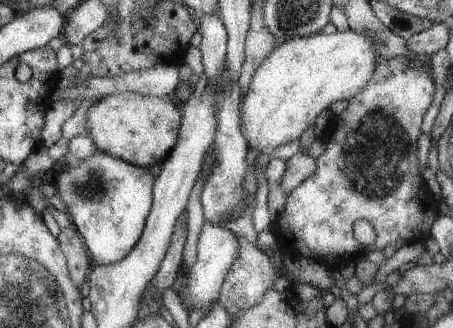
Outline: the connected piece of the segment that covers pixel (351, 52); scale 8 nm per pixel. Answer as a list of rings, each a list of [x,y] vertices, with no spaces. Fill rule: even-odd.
[[[351,28],[332,34],[319,32],[305,37],[293,37],[274,48],[258,64],[240,104],[240,129],[246,138],[248,151],[257,149],[271,152],[277,146],[299,138],[314,124],[315,118],[323,110],[329,109],[330,104],[337,100],[350,99],[366,85],[373,74],[378,56],[378,49],[372,39]]]

